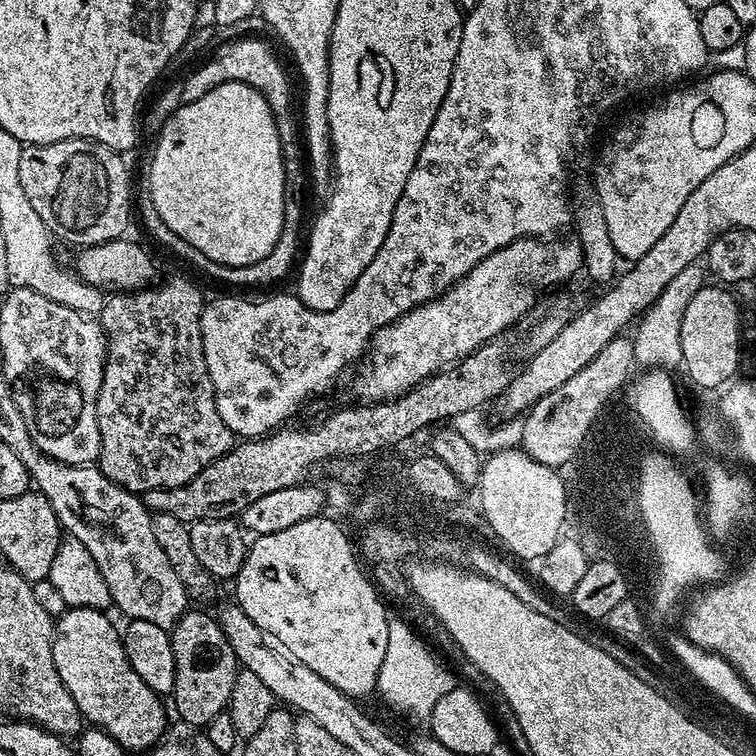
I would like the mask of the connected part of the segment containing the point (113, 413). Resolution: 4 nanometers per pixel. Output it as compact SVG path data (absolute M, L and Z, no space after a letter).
M176 276L173 280L166 281L165 284L160 283L156 282L147 288L138 288L131 292L117 291L105 299L104 306L98 313L100 327L104 329L104 335L108 341L108 352L104 355L102 386L98 390L98 402L96 403L98 434L100 435L98 467L102 474L106 474L106 478L110 478L110 482L122 486L127 492L137 494L159 488L182 486L186 482L190 482L190 478L194 478L194 474L202 474L202 470L206 466L210 466L210 462L222 458L234 446L230 426L226 426L226 422L222 422L222 414L218 414L214 382L210 382L210 370L206 370L206 354L202 350L200 315L206 303L206 296L203 296L184 276Z

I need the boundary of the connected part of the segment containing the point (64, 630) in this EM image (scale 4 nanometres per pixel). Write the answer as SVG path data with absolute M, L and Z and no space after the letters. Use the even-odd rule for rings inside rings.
M68 608L55 621L52 649L58 678L91 727L110 734L129 753L151 750L164 735L170 717L164 713L161 693L150 690L130 666L121 633L104 615L99 608Z

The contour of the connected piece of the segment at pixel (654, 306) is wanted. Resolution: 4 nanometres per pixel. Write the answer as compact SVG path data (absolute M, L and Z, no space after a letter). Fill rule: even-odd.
M699 263L686 266L682 274L674 274L674 278L670 278L666 290L662 290L662 294L658 294L656 301L649 305L647 311L639 317L640 326L631 341L633 358L641 369L673 370L672 368L679 369L683 365L680 341L682 314L686 314L686 306L690 306L690 298L694 298L694 294L698 294L698 290L705 287L704 276L706 277L705 269Z

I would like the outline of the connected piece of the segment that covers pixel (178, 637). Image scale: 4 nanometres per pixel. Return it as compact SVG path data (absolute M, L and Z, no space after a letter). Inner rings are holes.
M189 610L170 631L176 671L170 700L176 703L175 715L188 724L207 726L218 713L227 709L230 702L230 690L234 690L238 671L236 655L215 615Z

